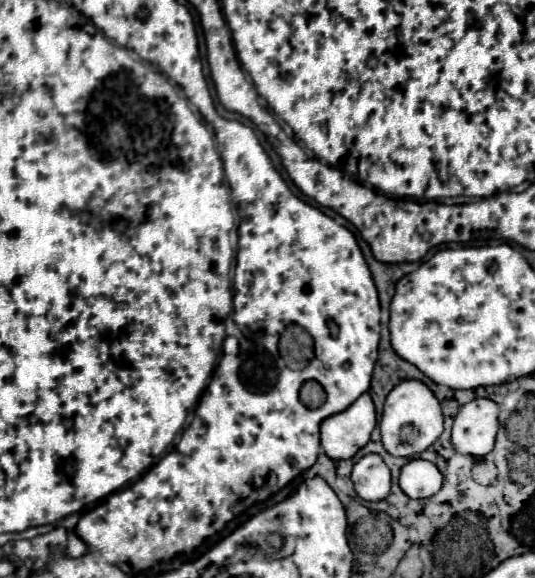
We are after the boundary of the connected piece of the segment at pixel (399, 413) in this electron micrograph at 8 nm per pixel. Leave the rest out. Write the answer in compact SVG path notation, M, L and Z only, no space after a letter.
M403 379L397 383L385 401L381 419L381 439L385 449L397 457L411 457L433 445L443 433L443 409L435 393L419 379Z

